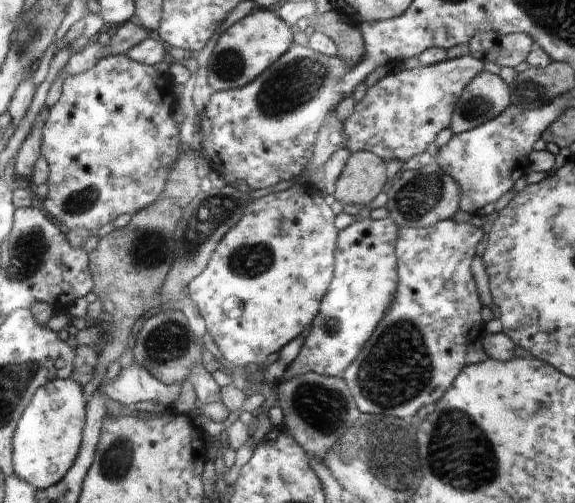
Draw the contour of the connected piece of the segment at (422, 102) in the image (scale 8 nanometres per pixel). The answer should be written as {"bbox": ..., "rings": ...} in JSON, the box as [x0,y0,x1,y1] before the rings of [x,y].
{"bbox":[343,55,483,162],"rings":[[[472,55],[461,56],[454,59],[446,59],[443,62],[437,63],[436,65],[431,65],[428,67],[417,66],[412,70],[408,70],[405,67],[402,67],[400,70],[393,71],[392,74],[387,73],[385,77],[380,79],[373,87],[368,87],[366,89],[366,95],[359,102],[355,103],[353,112],[349,115],[349,118],[343,123],[344,131],[348,136],[348,149],[350,151],[367,151],[372,152],[385,159],[387,162],[390,162],[392,159],[400,159],[400,161],[408,161],[410,157],[418,155],[418,153],[424,153],[426,147],[434,141],[434,137],[438,135],[438,131],[442,131],[444,127],[450,125],[450,119],[452,119],[454,113],[454,106],[456,101],[460,97],[460,94],[464,91],[464,88],[469,84],[469,81],[472,81],[476,75],[480,74],[483,71],[483,62],[478,58],[475,58]]]}

